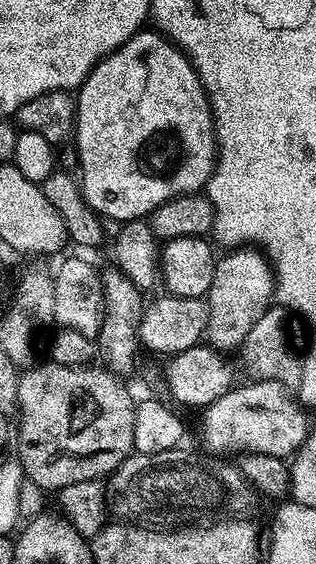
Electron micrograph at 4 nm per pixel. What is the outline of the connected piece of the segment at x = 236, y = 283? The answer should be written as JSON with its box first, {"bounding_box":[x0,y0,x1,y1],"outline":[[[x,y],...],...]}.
{"bounding_box":[205,248,275,352],"outline":[[[233,248],[226,258],[218,257],[207,295],[209,323],[205,329],[208,345],[222,352],[244,347],[247,332],[255,328],[275,298],[275,279],[269,259],[255,248]]]}

